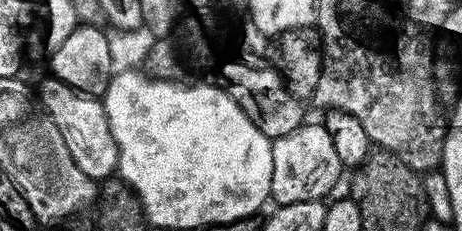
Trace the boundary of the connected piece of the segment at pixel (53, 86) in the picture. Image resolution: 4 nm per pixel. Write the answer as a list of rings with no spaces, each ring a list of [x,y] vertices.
[[[47,76],[39,86],[39,98],[48,116],[57,124],[71,158],[78,168],[96,182],[114,175],[118,167],[118,148],[108,126],[104,103],[86,95],[54,76]]]

